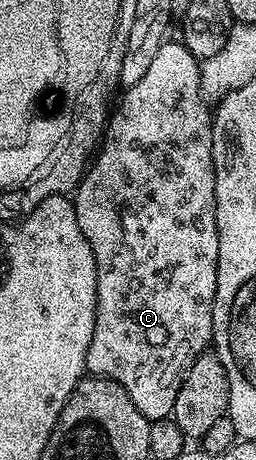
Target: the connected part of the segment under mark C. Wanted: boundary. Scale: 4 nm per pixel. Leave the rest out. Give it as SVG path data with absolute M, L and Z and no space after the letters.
M167 42L163 46L159 46L159 50L155 54L155 58L151 62L150 68L147 69L147 74L137 83L136 86L124 89L125 97L121 100L121 105L112 109L111 115L108 117L104 133L99 141L99 151L92 157L91 163L86 167L81 183L75 189L75 195L72 197L73 209L79 218L79 230L83 230L83 238L87 238L87 242L91 242L91 254L95 254L95 270L97 271L97 309L95 310L95 330L91 334L91 346L87 346L87 358L85 359L85 371L90 377L100 378L103 380L113 380L123 388L131 398L131 402L135 402L135 406L139 410L139 414L143 414L150 422L155 420L166 419L172 413L175 406L175 394L179 394L179 386L182 380L185 379L185 372L195 362L195 358L201 355L210 347L213 339L213 303L215 302L215 286L217 285L217 267L219 266L219 230L217 229L217 207L215 206L215 170L213 169L213 117L211 115L210 105L207 103L204 96L201 94L201 65L191 54L191 50L187 50L184 42Z

